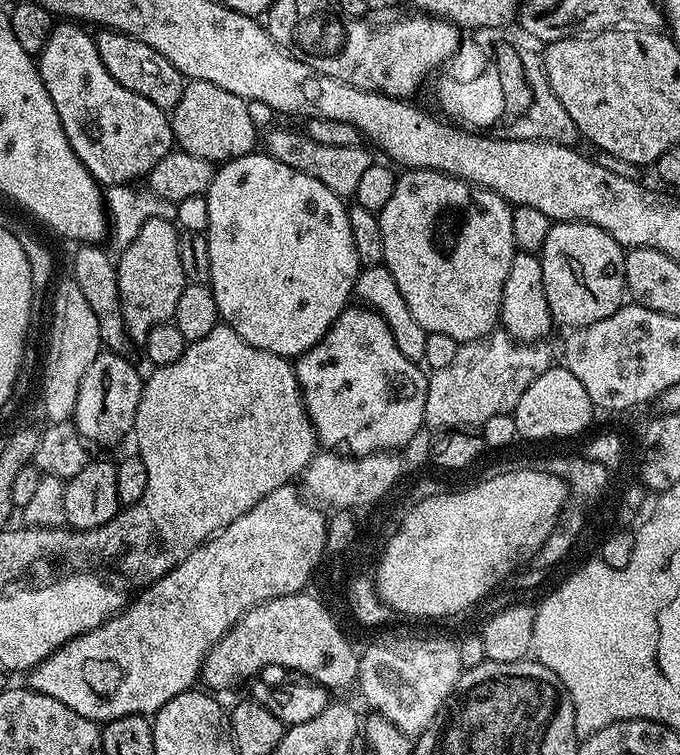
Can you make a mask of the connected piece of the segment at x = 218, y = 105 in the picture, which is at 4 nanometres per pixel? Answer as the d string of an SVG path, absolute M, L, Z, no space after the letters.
M188 80L182 90L182 98L170 109L172 121L172 138L175 147L182 152L189 152L198 158L206 158L213 162L223 162L251 156L258 148L258 130L254 122L250 122L250 114L246 111L248 101L238 94L230 94L230 90L222 90L222 86L214 86L214 82Z

